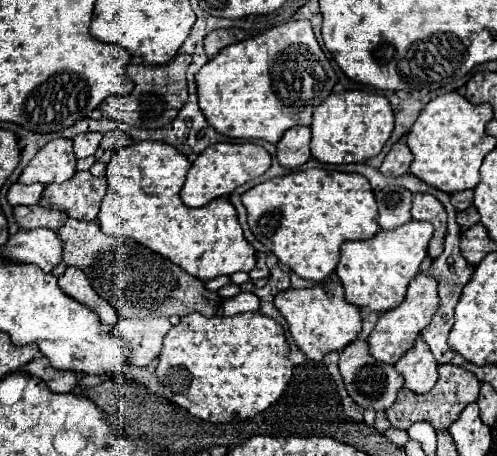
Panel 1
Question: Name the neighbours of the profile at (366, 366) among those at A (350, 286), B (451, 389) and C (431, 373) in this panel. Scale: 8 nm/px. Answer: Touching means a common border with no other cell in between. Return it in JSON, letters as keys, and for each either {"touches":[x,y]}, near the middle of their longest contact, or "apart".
{"A":"apart","B":{"touches":[395,398]},"C":{"touches":[400,374]}}

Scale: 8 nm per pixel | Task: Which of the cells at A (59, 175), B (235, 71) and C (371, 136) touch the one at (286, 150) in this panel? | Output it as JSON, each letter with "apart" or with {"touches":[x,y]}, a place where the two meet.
{"A":"apart","B":{"touches":[292,127]},"C":{"touches":[310,141]}}

